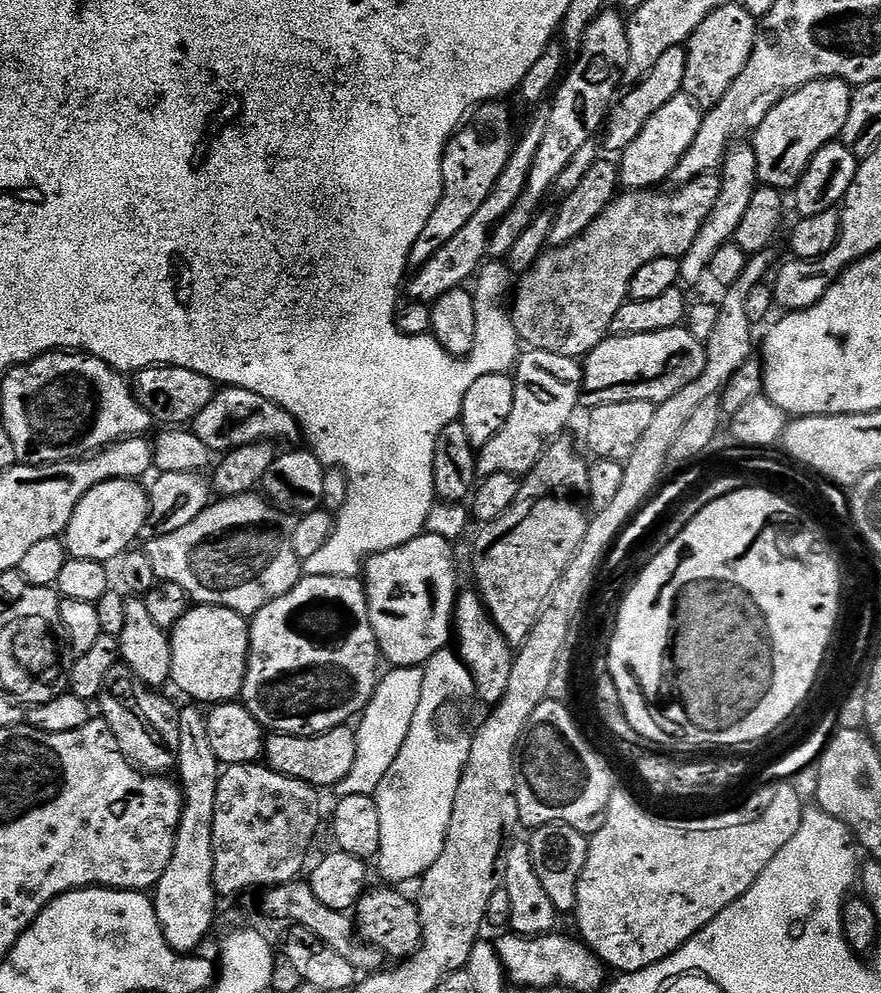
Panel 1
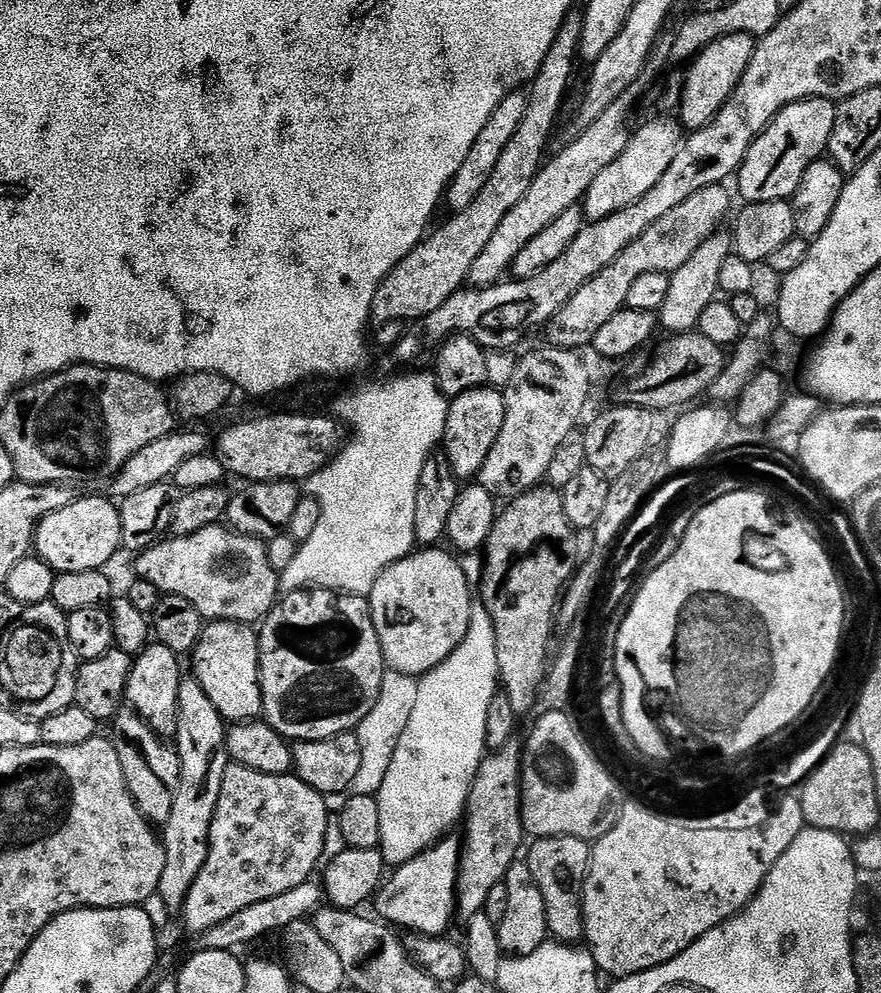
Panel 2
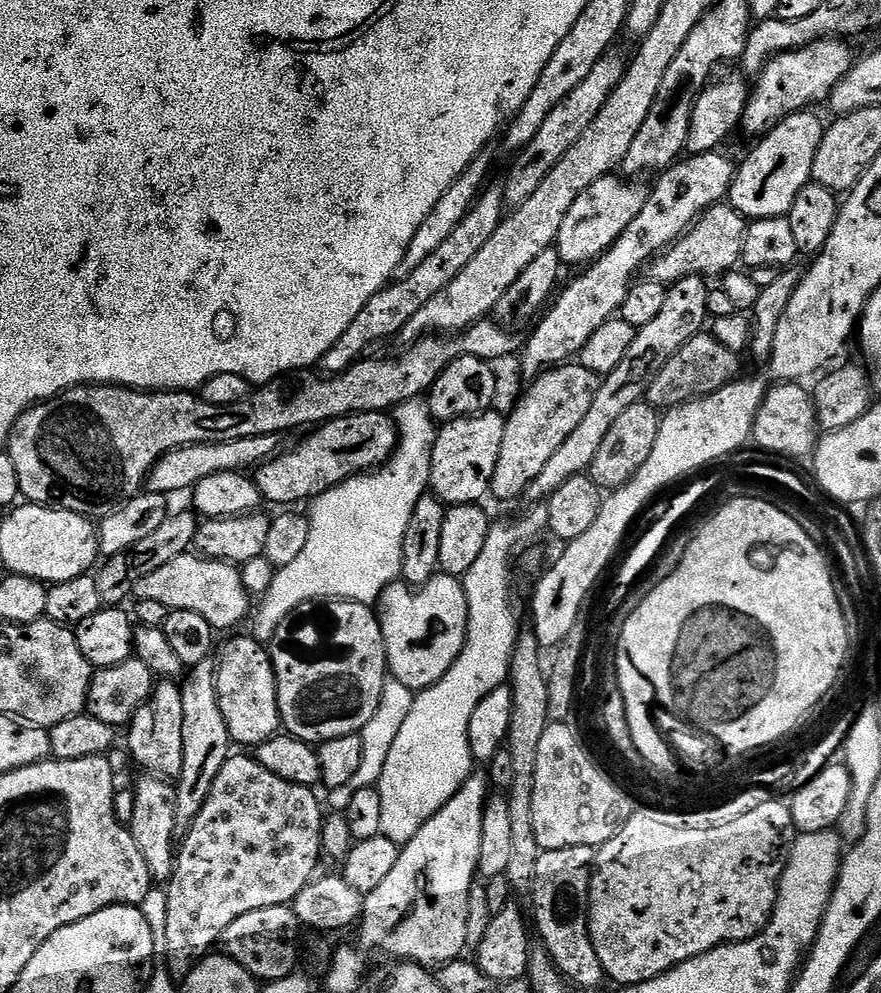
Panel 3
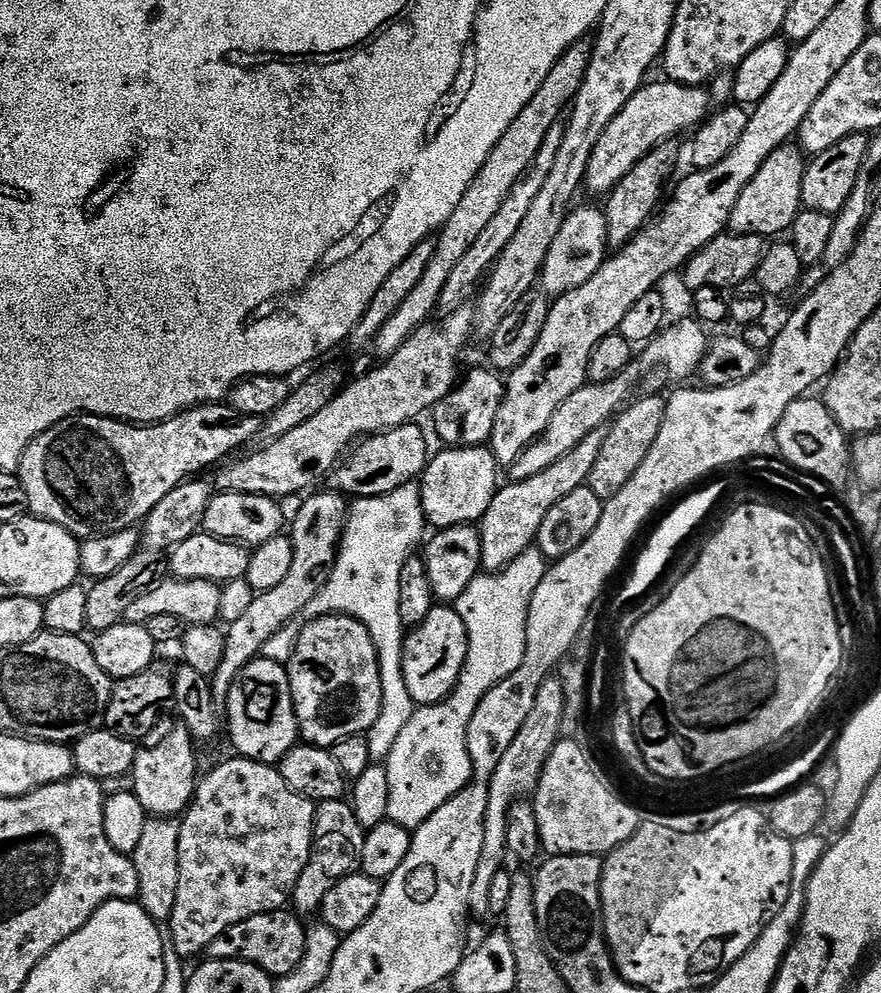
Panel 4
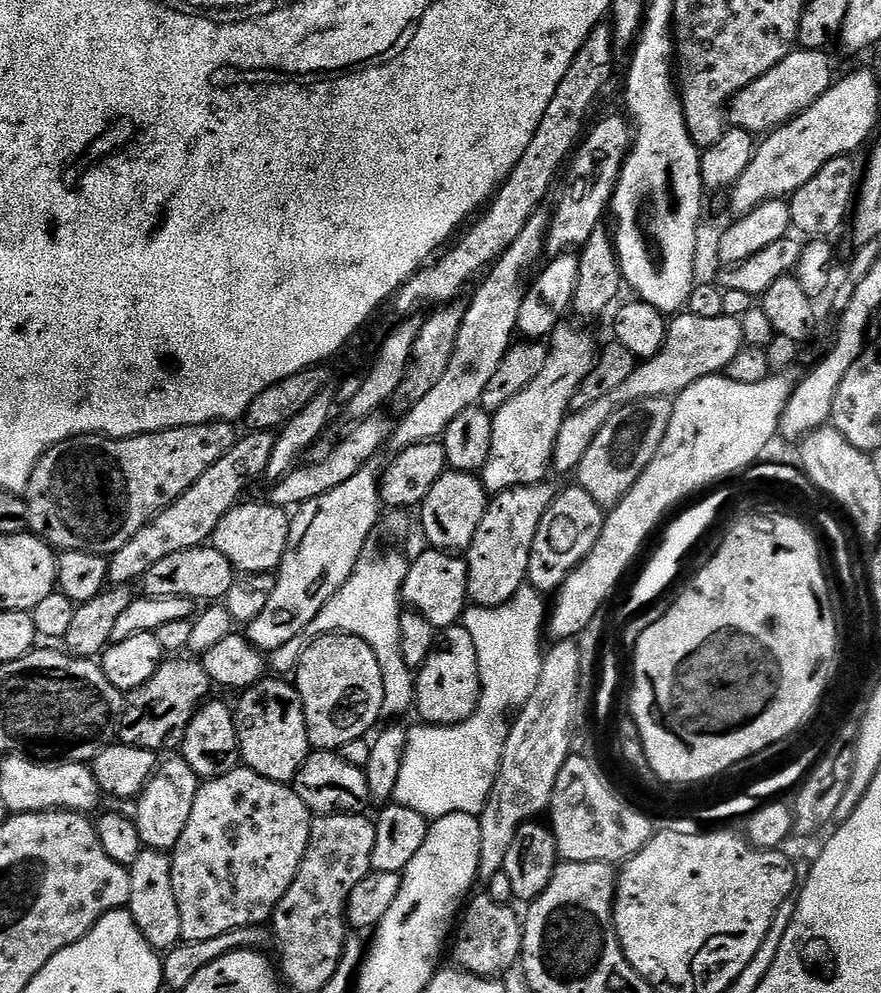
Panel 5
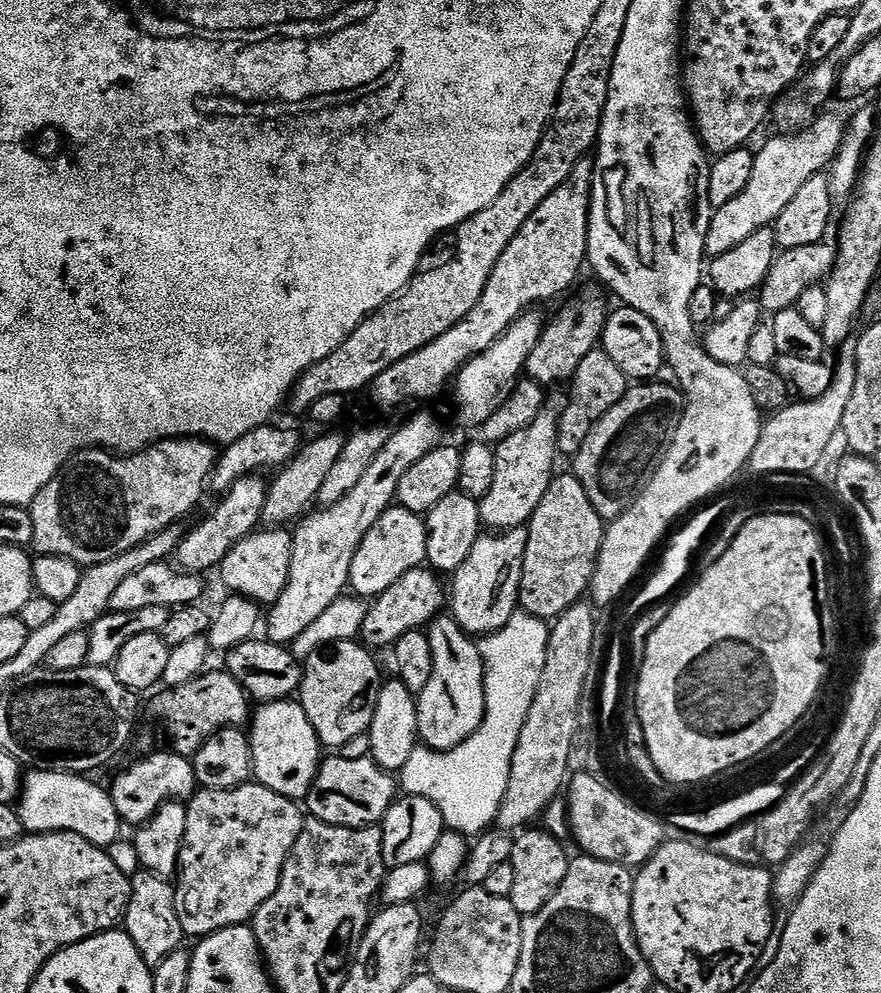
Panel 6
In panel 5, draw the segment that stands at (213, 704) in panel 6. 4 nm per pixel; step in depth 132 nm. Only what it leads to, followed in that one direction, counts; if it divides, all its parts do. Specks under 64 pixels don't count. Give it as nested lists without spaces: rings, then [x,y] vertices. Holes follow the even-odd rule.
[[[184,658],[165,659],[158,670],[154,670],[150,682],[142,682],[142,686],[124,696],[124,708],[118,717],[119,743],[145,748],[157,754],[163,753],[163,748],[179,749],[186,726],[190,726],[197,708],[209,699],[211,692],[208,691],[214,688],[199,659],[180,659]]]

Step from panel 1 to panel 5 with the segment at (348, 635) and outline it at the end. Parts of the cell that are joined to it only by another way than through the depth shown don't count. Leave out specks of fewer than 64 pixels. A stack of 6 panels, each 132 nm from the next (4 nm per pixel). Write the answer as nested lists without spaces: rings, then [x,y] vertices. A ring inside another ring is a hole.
[[[333,634],[313,640],[296,663],[294,683],[304,707],[308,742],[313,749],[339,750],[346,742],[354,742],[354,738],[367,737],[377,727],[376,720],[381,719],[382,670],[374,650],[362,638]]]

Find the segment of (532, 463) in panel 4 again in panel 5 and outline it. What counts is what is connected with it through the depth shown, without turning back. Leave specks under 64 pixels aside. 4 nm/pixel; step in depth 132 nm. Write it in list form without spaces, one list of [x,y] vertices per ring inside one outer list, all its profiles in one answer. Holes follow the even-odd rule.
[[[687,310],[673,315],[668,320],[668,333],[664,339],[662,350],[658,354],[654,354],[654,358],[637,363],[634,374],[630,374],[630,378],[626,378],[626,382],[622,382],[622,386],[618,386],[606,398],[598,398],[598,402],[586,406],[586,410],[569,411],[568,417],[562,422],[562,430],[558,430],[558,442],[554,442],[551,471],[553,473],[575,473],[590,446],[590,442],[594,442],[594,438],[598,438],[598,430],[602,430],[602,426],[606,426],[606,418],[610,418],[610,414],[614,414],[621,404],[628,404],[632,400],[641,400],[642,398],[658,398],[659,396],[675,398],[694,382],[707,376],[723,373],[730,366],[730,362],[734,362],[738,350],[742,350],[745,346],[742,326],[737,317],[722,315],[718,318],[698,318],[698,314]]]

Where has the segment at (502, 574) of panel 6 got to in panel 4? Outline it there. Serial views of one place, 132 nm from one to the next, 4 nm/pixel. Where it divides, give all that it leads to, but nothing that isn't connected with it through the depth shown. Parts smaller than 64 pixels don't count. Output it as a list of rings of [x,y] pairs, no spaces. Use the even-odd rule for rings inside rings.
[[[598,428],[586,434],[570,454],[562,454],[554,466],[542,470],[542,474],[534,474],[534,478],[514,480],[497,487],[494,498],[490,502],[490,510],[478,522],[480,541],[482,542],[482,564],[485,569],[499,570],[507,566],[518,554],[533,547],[538,530],[542,530],[542,522],[546,514],[571,494],[574,490],[585,487],[590,478],[590,470],[598,459],[598,450],[602,450],[605,429]]]

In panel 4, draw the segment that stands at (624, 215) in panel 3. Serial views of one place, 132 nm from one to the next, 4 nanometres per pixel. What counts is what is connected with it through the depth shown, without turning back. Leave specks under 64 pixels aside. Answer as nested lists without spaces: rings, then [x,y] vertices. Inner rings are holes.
[[[573,207],[562,222],[562,230],[558,230],[554,242],[550,245],[550,254],[546,254],[544,269],[540,272],[538,281],[539,287],[552,298],[566,294],[570,290],[578,290],[578,286],[590,282],[590,278],[598,274],[609,252],[603,211],[599,207]]]

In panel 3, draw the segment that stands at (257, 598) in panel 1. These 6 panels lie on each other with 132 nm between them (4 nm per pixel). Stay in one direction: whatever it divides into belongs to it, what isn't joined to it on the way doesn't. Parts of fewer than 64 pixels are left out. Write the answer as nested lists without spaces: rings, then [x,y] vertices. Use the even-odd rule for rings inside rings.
[[[199,554],[178,556],[171,562],[166,562],[166,566],[154,570],[154,574],[146,574],[146,578],[142,578],[136,583],[134,596],[136,600],[162,602],[162,606],[166,606],[170,610],[194,610],[194,614],[202,614],[202,618],[206,618],[206,622],[210,622],[213,630],[232,628],[235,624],[242,623],[243,620],[245,623],[250,616],[250,604],[248,608],[250,597],[242,582],[240,568],[226,560],[208,560]]]

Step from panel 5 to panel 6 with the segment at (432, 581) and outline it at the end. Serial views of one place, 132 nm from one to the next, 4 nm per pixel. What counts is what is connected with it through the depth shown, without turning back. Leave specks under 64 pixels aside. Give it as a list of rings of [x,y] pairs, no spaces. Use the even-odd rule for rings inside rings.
[[[421,566],[402,574],[402,578],[394,582],[394,586],[380,593],[367,605],[359,639],[369,649],[377,650],[376,648],[384,647],[387,649],[396,644],[398,638],[402,638],[402,634],[415,632],[431,625],[446,608],[446,584],[439,579],[443,580],[428,566]]]

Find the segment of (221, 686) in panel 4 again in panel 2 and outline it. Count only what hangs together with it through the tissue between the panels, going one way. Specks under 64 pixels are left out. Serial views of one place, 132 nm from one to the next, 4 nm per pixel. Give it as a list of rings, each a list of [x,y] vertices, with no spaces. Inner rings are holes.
[[[195,678],[181,679],[178,686],[178,714],[176,715],[176,735],[174,747],[180,755],[180,785],[174,798],[174,810],[170,810],[170,818],[162,826],[162,843],[166,854],[166,866],[162,866],[162,882],[159,895],[165,909],[169,913],[179,913],[186,902],[186,894],[190,894],[190,886],[194,886],[194,878],[198,878],[198,870],[202,868],[208,857],[208,835],[210,822],[214,818],[214,810],[218,806],[218,794],[222,790],[222,778],[228,765],[228,742],[226,739],[226,721],[214,710],[214,702],[206,698],[206,690]]]

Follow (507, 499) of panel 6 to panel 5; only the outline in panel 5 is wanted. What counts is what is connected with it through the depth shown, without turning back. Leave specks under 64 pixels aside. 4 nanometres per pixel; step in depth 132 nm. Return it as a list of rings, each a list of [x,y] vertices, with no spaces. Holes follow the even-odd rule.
[[[571,322],[556,327],[550,337],[546,363],[542,365],[538,378],[534,378],[522,394],[510,398],[506,406],[491,413],[490,458],[482,473],[484,488],[489,494],[539,484],[547,477],[544,475],[549,475],[558,430],[562,430],[574,394],[596,364],[597,355],[598,343],[586,329],[575,328]]]

